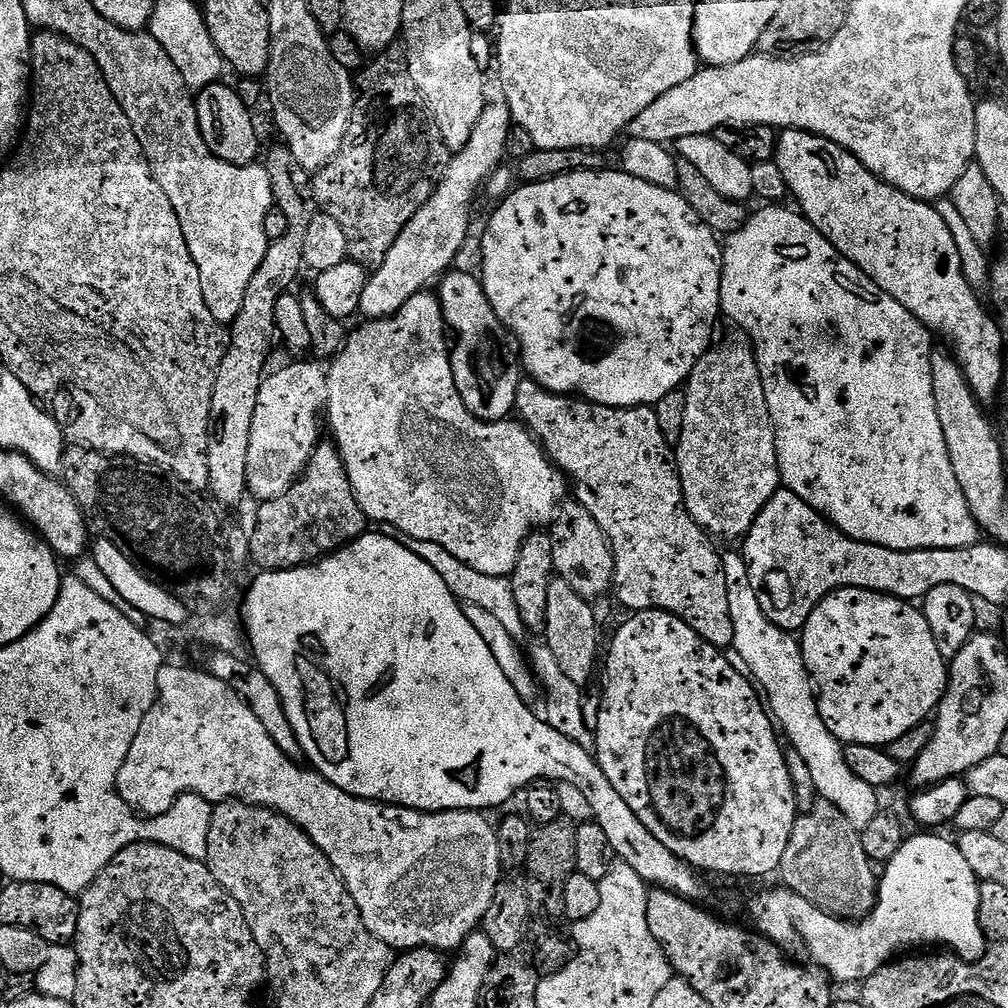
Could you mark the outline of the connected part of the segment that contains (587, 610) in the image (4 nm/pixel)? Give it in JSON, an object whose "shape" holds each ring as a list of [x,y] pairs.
{"shape":[[[553,578],[548,581],[548,589],[546,590],[546,614],[544,615],[544,626],[542,629],[543,639],[548,645],[550,654],[554,654],[554,658],[558,661],[558,667],[566,674],[566,678],[570,678],[570,682],[585,685],[589,678],[592,668],[598,662],[598,652],[596,656],[596,612],[592,609],[593,605],[584,599],[582,594],[578,594],[578,590],[574,590],[574,586],[570,586],[570,582]]]}

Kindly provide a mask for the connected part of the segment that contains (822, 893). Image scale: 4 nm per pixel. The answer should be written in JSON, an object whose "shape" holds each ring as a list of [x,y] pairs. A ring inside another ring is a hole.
{"shape":[[[817,799],[815,806],[809,813],[797,815],[792,823],[790,836],[786,842],[786,850],[782,854],[778,865],[778,873],[782,879],[783,887],[790,889],[794,894],[806,898],[823,912],[841,918],[860,918],[871,912],[872,905],[876,903],[876,889],[878,887],[878,872],[874,869],[873,861],[869,860],[866,850],[862,850],[860,841],[860,828],[852,825],[853,821],[838,806],[829,800]]]}

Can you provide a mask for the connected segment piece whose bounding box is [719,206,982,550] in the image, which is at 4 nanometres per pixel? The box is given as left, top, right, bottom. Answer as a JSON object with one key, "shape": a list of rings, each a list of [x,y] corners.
{"shape":[[[764,206],[761,212],[756,212],[753,216],[751,213],[751,215],[745,219],[744,223],[740,225],[740,229],[727,237],[728,244],[726,240],[722,248],[722,263],[720,265],[719,311],[721,313],[725,312],[734,323],[740,324],[741,330],[739,329],[739,331],[750,341],[752,351],[756,354],[756,361],[760,367],[762,382],[766,390],[766,402],[770,410],[772,427],[776,429],[778,470],[780,471],[783,487],[787,489],[787,491],[798,494],[802,498],[802,502],[806,502],[814,511],[820,512],[823,516],[828,517],[836,527],[841,528],[847,536],[853,536],[856,540],[865,540],[871,544],[886,546],[887,548],[894,548],[896,550],[908,550],[910,548],[969,548],[971,544],[977,543],[977,541],[981,539],[982,533],[980,527],[976,525],[975,518],[970,514],[970,506],[966,506],[966,494],[962,494],[962,486],[958,486],[958,478],[954,478],[954,466],[950,466],[950,454],[946,450],[946,438],[942,434],[942,422],[938,422],[938,406],[934,406],[934,378],[932,377],[932,353],[934,351],[934,345],[932,345],[932,340],[934,341],[933,333],[925,328],[922,321],[918,318],[914,318],[914,314],[910,314],[910,310],[906,310],[906,306],[902,306],[902,302],[898,302],[890,294],[886,294],[886,290],[882,290],[878,287],[861,268],[850,263],[850,261],[822,235],[803,214],[796,210],[791,212],[788,208],[780,207],[784,206]]]}

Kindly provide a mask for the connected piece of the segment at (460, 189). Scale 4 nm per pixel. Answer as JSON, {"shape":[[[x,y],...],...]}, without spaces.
{"shape":[[[485,103],[464,148],[453,155],[456,157],[452,161],[447,161],[432,197],[417,210],[414,218],[406,222],[402,234],[398,234],[394,246],[390,246],[386,258],[367,277],[365,289],[360,295],[360,316],[387,318],[393,315],[415,292],[423,291],[432,279],[435,281],[455,261],[462,242],[470,234],[468,203],[475,198],[476,191],[481,191],[491,172],[505,159],[506,134],[513,123],[512,111],[507,104]]]}

